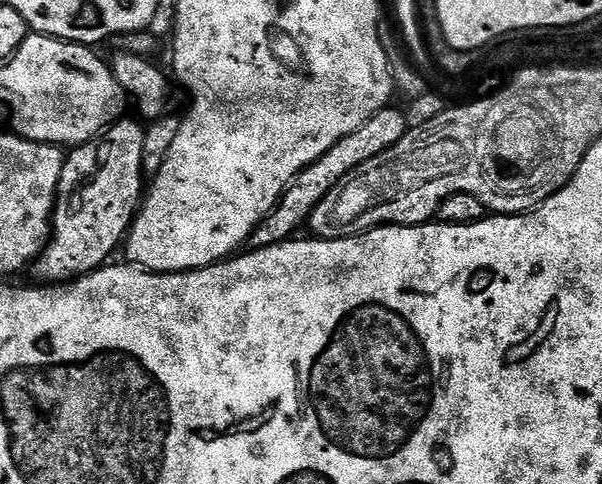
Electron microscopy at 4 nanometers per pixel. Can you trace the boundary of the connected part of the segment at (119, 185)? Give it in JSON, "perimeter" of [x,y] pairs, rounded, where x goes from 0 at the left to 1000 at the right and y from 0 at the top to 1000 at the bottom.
{"perimeter":[[[203,246],[188,252],[168,281],[156,283],[153,291],[123,306],[110,322],[101,374],[95,382],[95,419],[88,426],[81,504],[75,508],[75,517],[58,541],[61,572],[68,579],[63,583],[120,585],[131,572],[143,572],[145,566],[169,554],[186,533],[181,529],[193,514],[196,521],[198,508],[209,496],[221,450],[228,446],[238,421],[234,333],[238,331],[241,267],[233,248],[219,248]]]}

